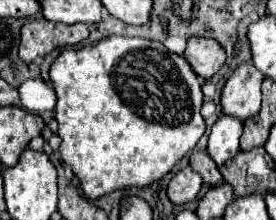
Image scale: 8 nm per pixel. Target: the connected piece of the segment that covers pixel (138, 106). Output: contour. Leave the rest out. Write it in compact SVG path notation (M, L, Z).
M110 35L106 39L100 39L96 45L88 45L82 49L64 49L58 59L50 67L50 79L54 83L54 91L58 95L56 103L56 121L58 121L58 135L62 139L60 143L60 157L66 165L72 167L74 175L80 179L80 189L88 199L98 199L106 193L118 191L122 187L148 187L154 181L160 181L166 173L174 169L174 165L196 147L198 139L204 135L204 119L200 115L200 107L204 101L202 85L194 69L188 65L188 61L180 55L170 55L170 51L160 41L148 41L140 37L124 37L124 35Z

